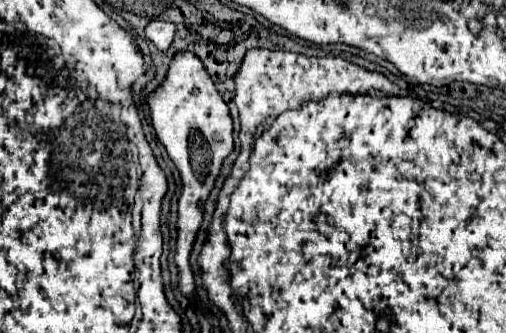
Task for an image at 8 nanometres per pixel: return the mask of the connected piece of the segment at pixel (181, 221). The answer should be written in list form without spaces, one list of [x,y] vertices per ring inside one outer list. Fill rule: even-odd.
[[[188,50],[176,52],[164,82],[148,94],[148,108],[152,116],[154,130],[158,140],[164,144],[170,160],[180,172],[182,178],[182,196],[178,200],[178,222],[176,222],[176,254],[174,262],[178,266],[178,290],[184,296],[190,296],[194,290],[192,268],[188,262],[196,230],[202,222],[204,202],[214,186],[214,180],[220,172],[222,160],[232,152],[232,118],[226,102],[214,88],[210,74],[206,72],[202,60]]]

